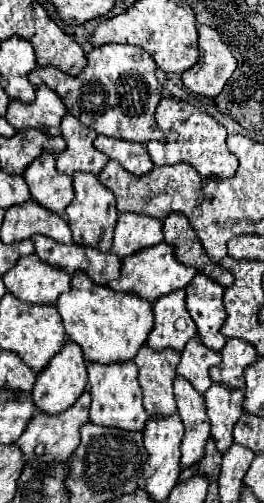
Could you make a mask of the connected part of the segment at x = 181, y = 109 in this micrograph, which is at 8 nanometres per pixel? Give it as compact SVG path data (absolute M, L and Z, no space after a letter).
M162 98L156 108L158 128L164 132L166 142L148 142L146 148L156 166L174 164L174 162L190 162L202 178L232 178L238 168L238 158L226 146L226 128L210 114L190 106L178 98Z

